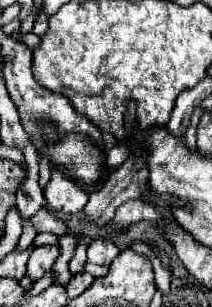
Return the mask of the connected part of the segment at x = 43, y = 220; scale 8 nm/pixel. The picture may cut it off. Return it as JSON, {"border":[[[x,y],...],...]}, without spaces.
{"border":[[[41,207],[41,211],[31,219],[31,223],[35,225],[37,231],[51,231],[55,235],[65,235],[67,227],[61,219],[57,219],[55,215],[51,215],[45,207]]]}

